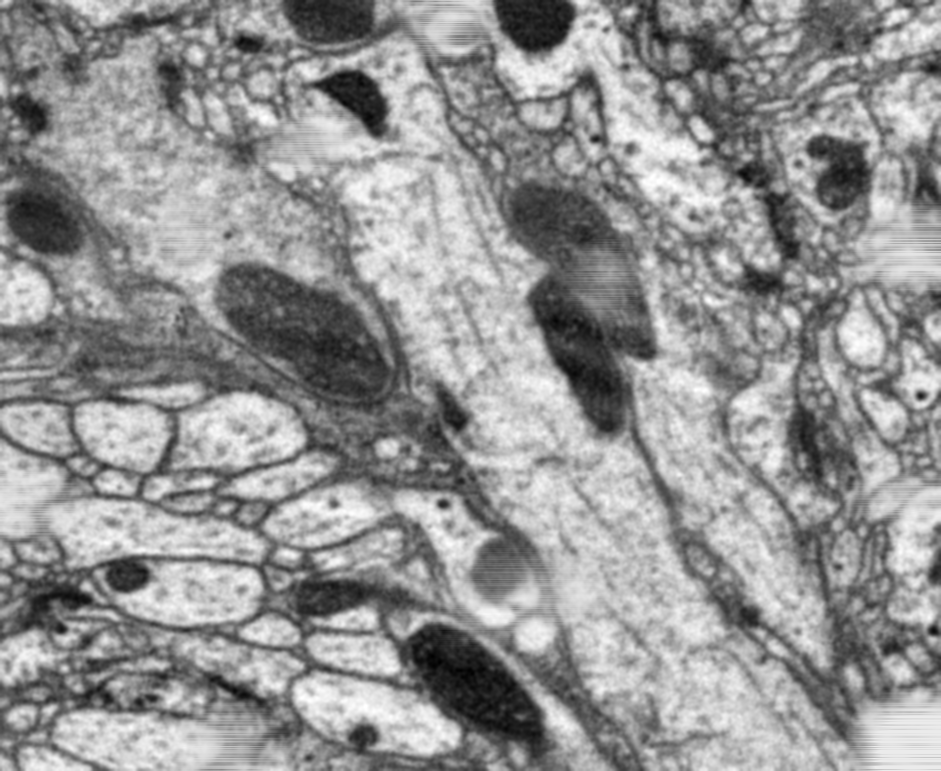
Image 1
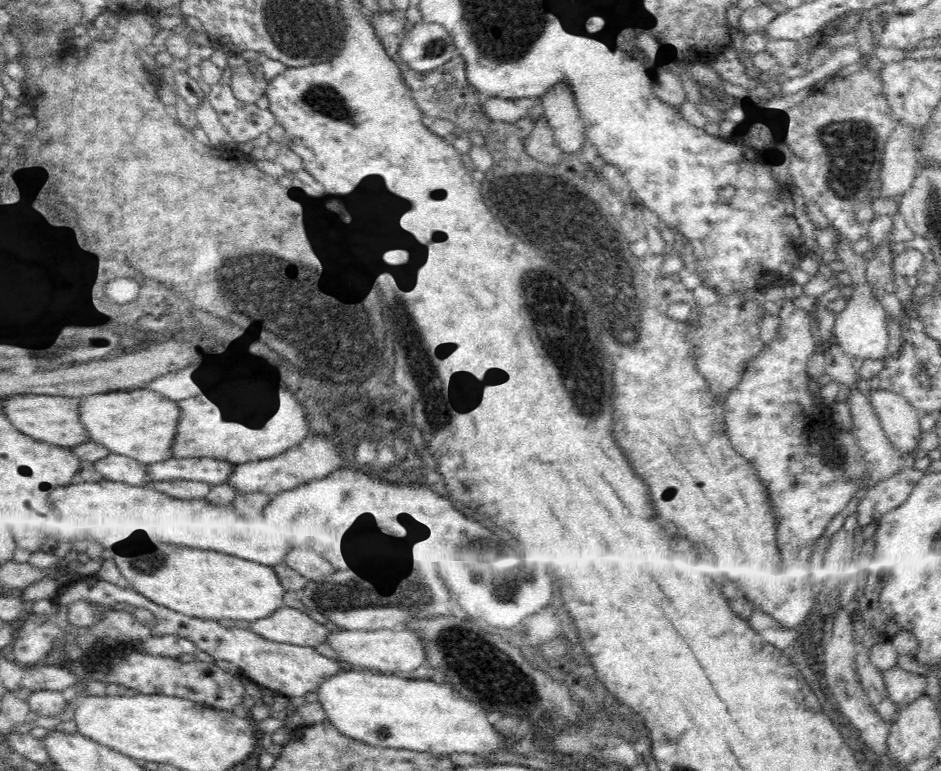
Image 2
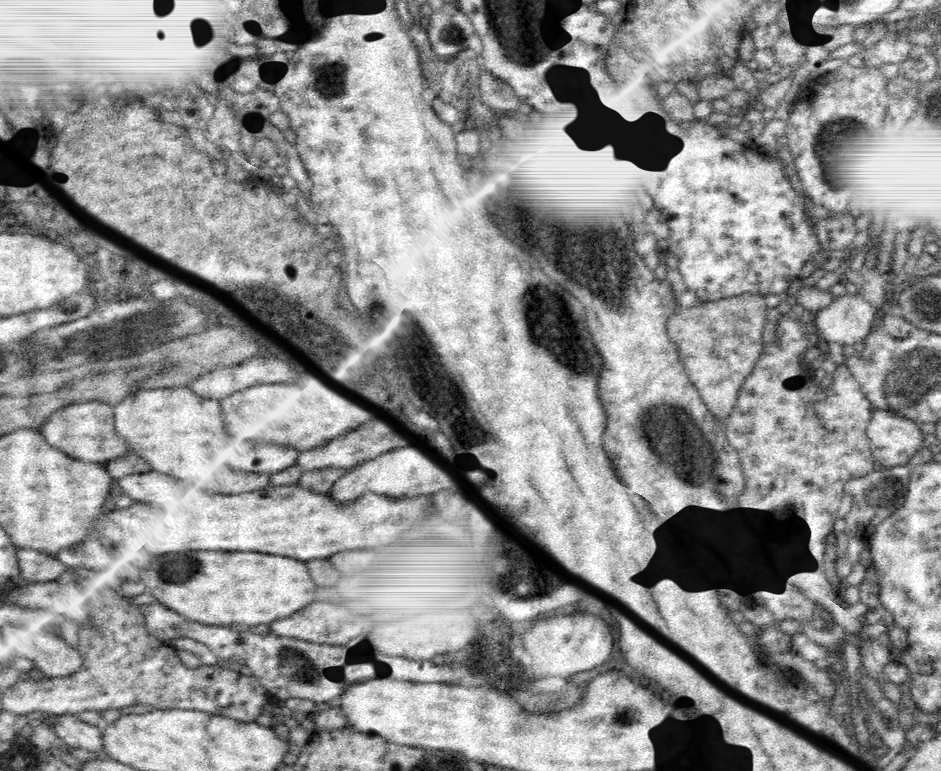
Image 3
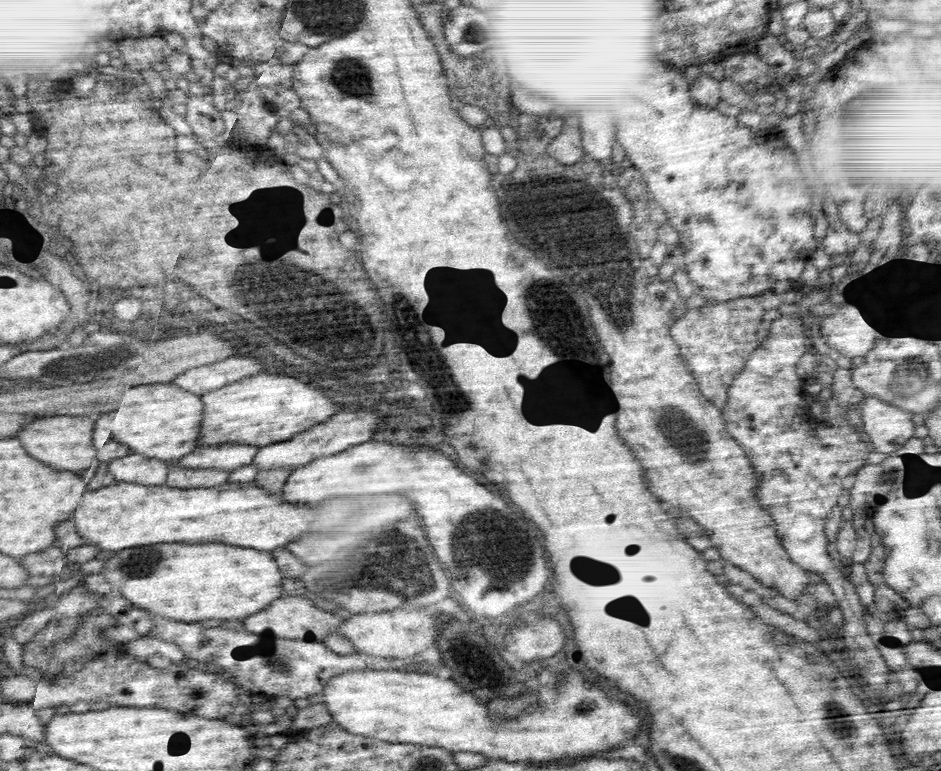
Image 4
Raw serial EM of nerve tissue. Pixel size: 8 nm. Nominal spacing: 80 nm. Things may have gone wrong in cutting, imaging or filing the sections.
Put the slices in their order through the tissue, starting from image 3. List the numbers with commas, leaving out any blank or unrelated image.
3, 4, 2, 1

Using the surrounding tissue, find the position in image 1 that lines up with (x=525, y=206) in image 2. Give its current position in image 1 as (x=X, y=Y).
(x=541, y=217)

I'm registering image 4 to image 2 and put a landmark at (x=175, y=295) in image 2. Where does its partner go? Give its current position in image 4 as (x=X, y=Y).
(x=192, y=297)

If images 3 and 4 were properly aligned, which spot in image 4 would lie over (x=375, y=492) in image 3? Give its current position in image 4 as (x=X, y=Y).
(x=336, y=483)

